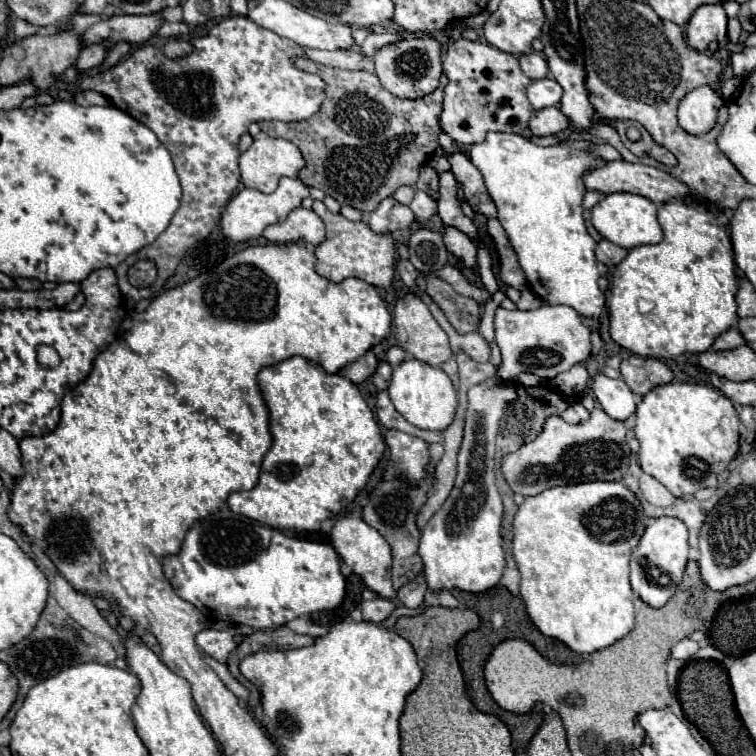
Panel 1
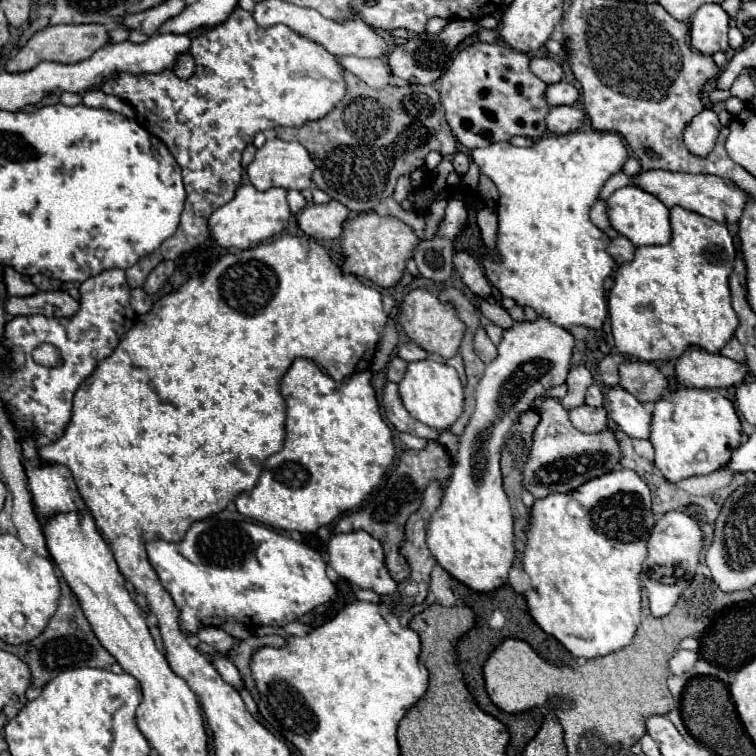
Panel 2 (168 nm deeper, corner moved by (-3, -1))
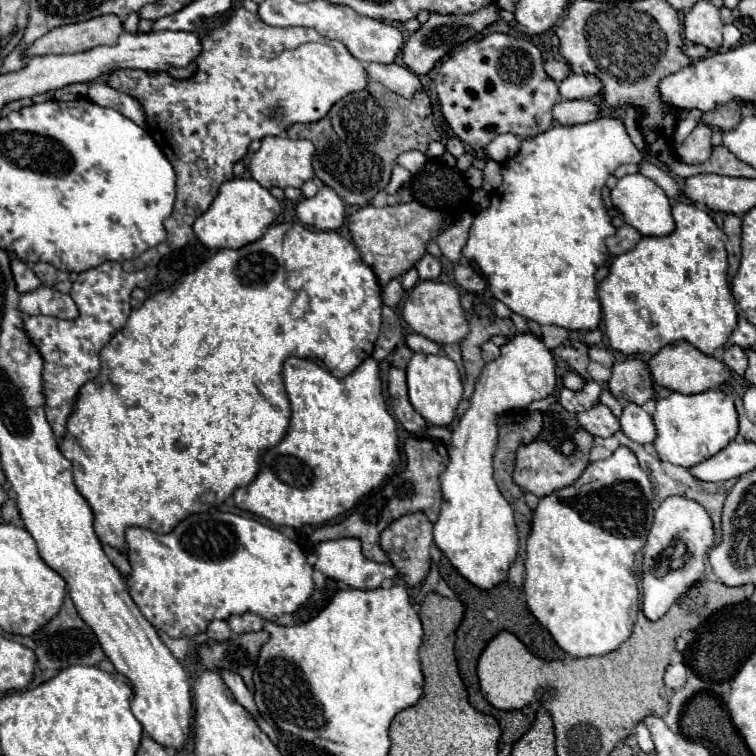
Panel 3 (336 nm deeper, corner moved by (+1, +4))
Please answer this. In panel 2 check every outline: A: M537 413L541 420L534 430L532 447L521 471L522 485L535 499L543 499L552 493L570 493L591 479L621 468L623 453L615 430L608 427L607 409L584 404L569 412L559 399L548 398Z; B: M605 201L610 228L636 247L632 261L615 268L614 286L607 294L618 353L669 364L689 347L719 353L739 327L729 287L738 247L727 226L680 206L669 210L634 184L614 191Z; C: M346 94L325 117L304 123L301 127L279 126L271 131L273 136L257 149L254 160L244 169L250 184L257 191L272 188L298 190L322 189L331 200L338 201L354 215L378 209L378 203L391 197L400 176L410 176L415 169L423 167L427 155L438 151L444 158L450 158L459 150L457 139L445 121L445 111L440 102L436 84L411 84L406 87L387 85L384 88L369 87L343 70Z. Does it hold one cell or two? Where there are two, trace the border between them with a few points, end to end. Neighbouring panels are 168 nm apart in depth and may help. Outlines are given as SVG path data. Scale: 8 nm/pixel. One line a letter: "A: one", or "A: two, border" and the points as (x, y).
A: two, border (569, 412), (568, 419), (583, 432), (597, 432), (607, 427)
B: two, border (669, 210), (670, 239), (667, 243), (641, 245), (636, 248)
C: two, border (273, 136), (297, 141), (308, 152), (315, 165), (310, 176), (314, 186)

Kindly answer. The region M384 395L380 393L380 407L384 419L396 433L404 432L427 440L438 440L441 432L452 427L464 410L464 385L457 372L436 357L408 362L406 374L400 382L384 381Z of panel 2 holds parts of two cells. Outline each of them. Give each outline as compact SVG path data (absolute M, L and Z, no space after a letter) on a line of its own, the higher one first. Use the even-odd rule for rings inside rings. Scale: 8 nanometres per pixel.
M436 357L408 362L406 374L397 385L400 400L411 417L439 432L452 427L464 410L463 383L452 366Z
M384 381L383 384L386 387L384 387L384 395L382 393L379 395L380 407L382 407L385 421L392 426L392 429L396 433L404 432L422 439L438 440L441 432L420 423L406 411L398 394L398 385L387 381Z

